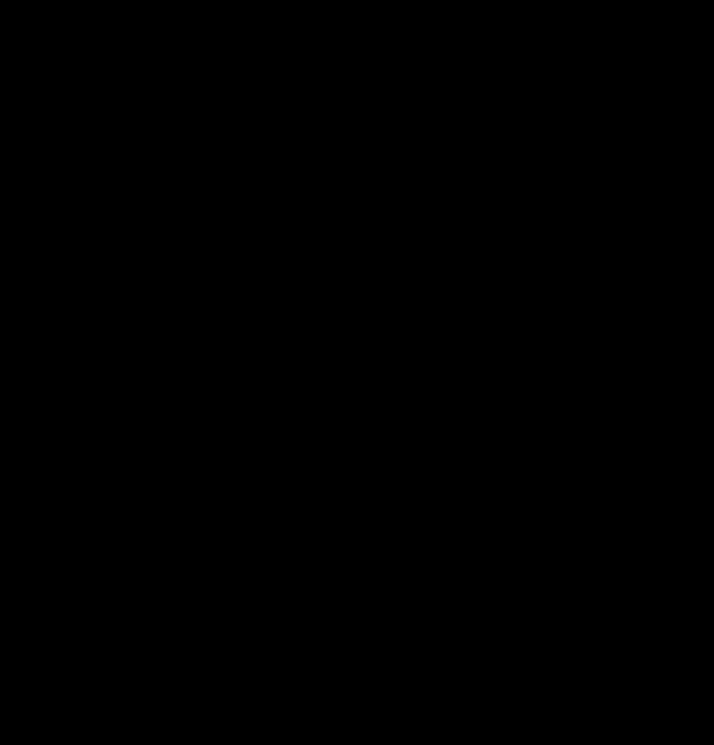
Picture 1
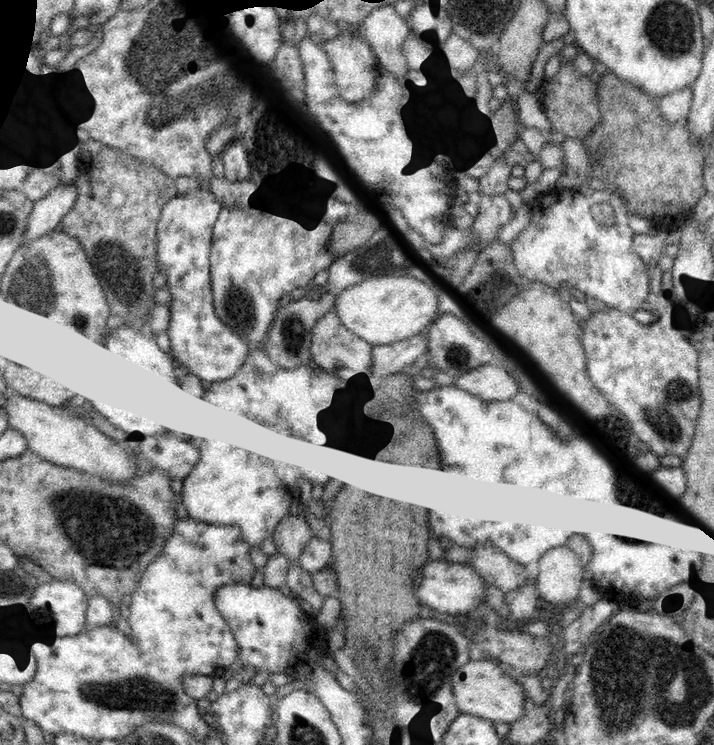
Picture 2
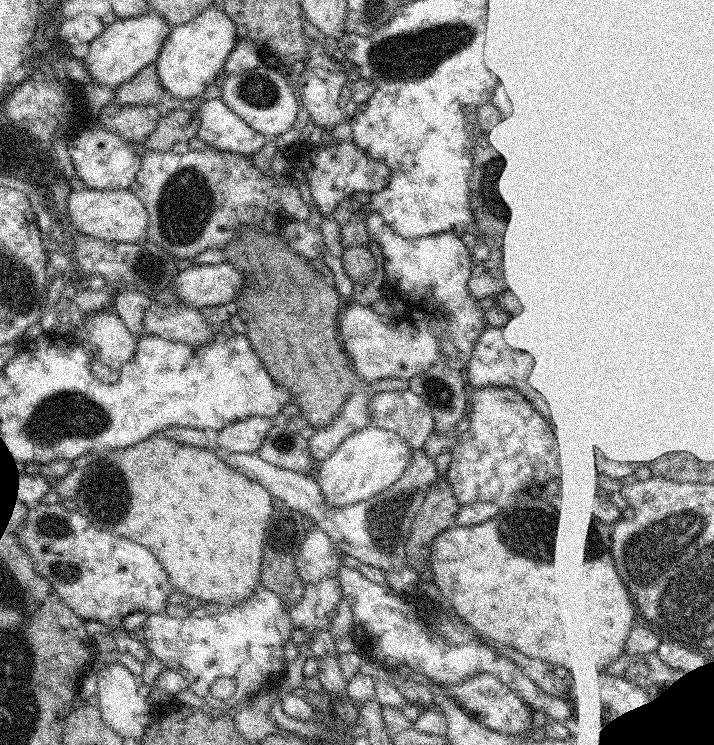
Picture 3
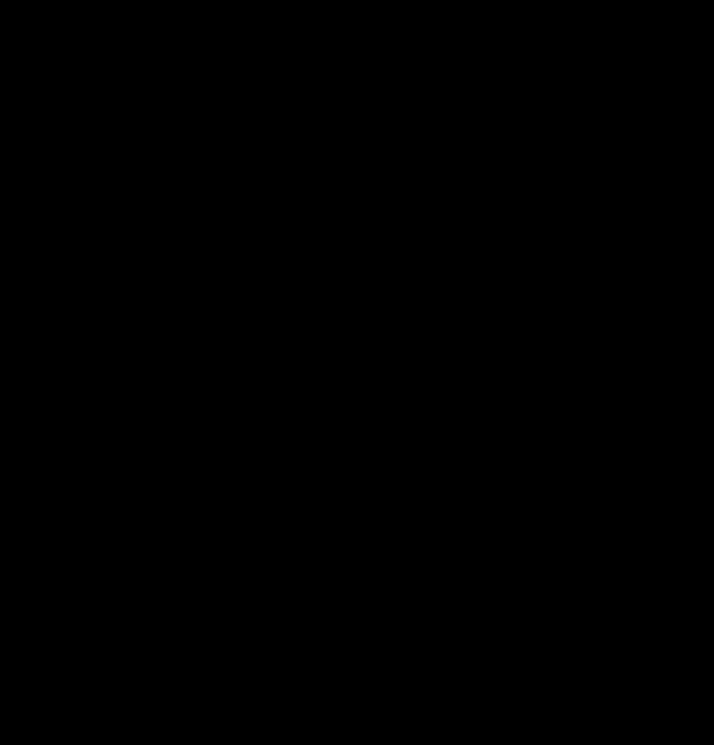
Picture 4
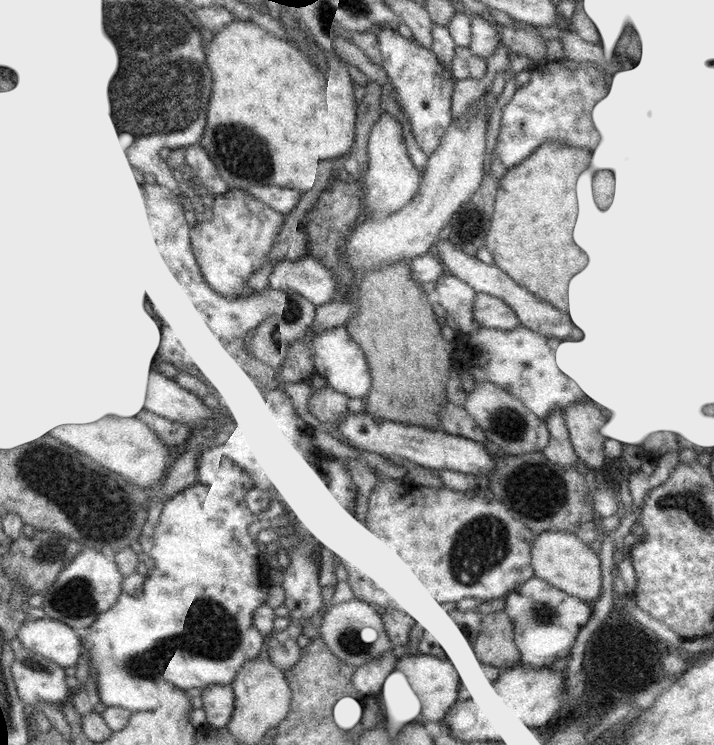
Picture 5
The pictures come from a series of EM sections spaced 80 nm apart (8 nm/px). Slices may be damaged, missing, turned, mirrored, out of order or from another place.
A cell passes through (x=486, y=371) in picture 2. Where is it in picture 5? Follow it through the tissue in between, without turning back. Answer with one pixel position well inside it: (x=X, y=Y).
(x=489, y=313)

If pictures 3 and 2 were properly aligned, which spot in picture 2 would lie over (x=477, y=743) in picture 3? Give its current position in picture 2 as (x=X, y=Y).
(x=391, y=46)

